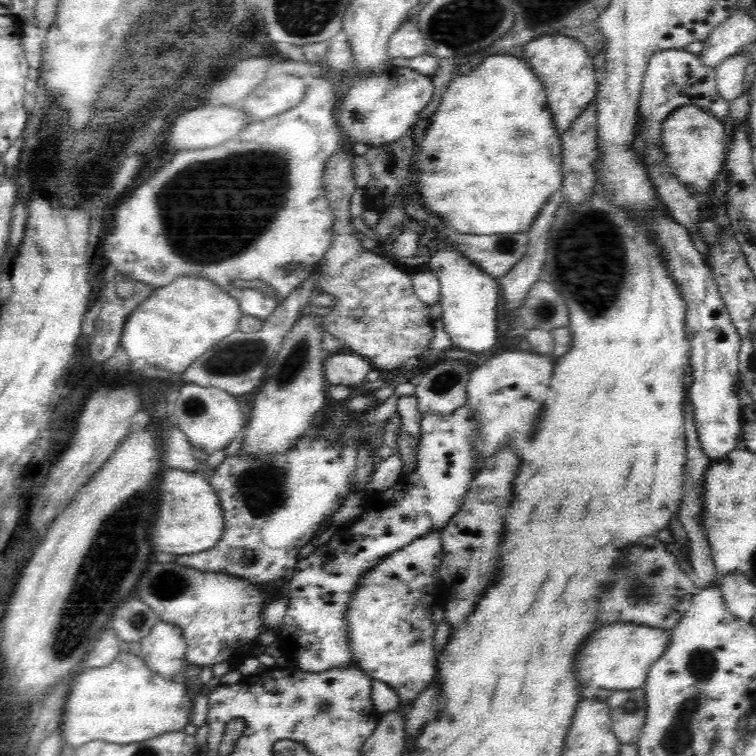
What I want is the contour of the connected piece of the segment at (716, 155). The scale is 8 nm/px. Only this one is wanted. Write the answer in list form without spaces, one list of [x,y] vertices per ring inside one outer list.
[[[692,104],[674,110],[662,122],[662,144],[672,174],[680,178],[680,184],[688,186],[688,190],[692,190],[694,194],[706,194],[706,190],[710,190],[716,184],[718,174],[726,166],[728,132],[724,128],[724,122],[718,120],[706,108]]]

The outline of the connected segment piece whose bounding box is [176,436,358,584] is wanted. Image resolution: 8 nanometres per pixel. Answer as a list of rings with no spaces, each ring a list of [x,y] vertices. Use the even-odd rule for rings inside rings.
[[[304,436],[290,452],[286,454],[238,454],[228,456],[214,472],[210,472],[208,482],[220,496],[220,504],[224,510],[224,534],[214,548],[200,554],[176,556],[176,562],[188,568],[196,568],[200,572],[222,572],[250,580],[250,584],[268,582],[292,572],[298,564],[304,548],[310,548],[316,534],[324,530],[324,522],[346,504],[350,496],[354,496],[356,482],[356,456],[358,448],[354,446],[330,446],[330,442],[322,436]]]

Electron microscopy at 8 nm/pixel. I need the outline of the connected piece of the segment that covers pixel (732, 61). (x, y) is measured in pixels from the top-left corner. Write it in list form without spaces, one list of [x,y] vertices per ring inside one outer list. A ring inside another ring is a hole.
[[[744,54],[730,56],[728,60],[722,60],[716,66],[716,88],[722,94],[724,100],[734,102],[734,98],[742,96],[744,92],[744,78],[746,78],[746,66],[750,62]]]

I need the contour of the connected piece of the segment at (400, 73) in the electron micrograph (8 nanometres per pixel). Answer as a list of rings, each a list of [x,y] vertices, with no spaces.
[[[394,68],[392,72],[382,72],[382,76],[368,76],[364,82],[348,90],[336,108],[336,122],[342,128],[342,134],[352,140],[364,142],[368,148],[386,148],[414,128],[418,114],[428,106],[432,96],[432,76],[422,76],[410,68]]]

